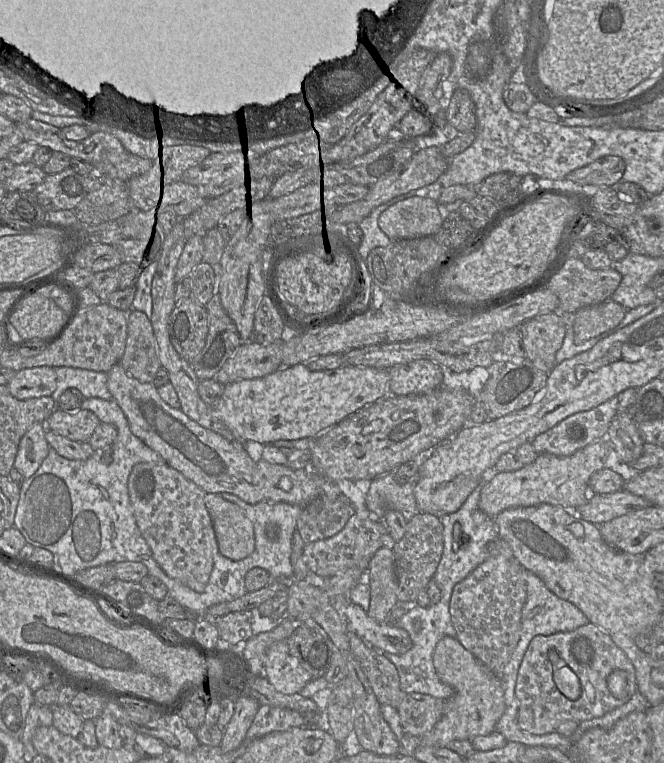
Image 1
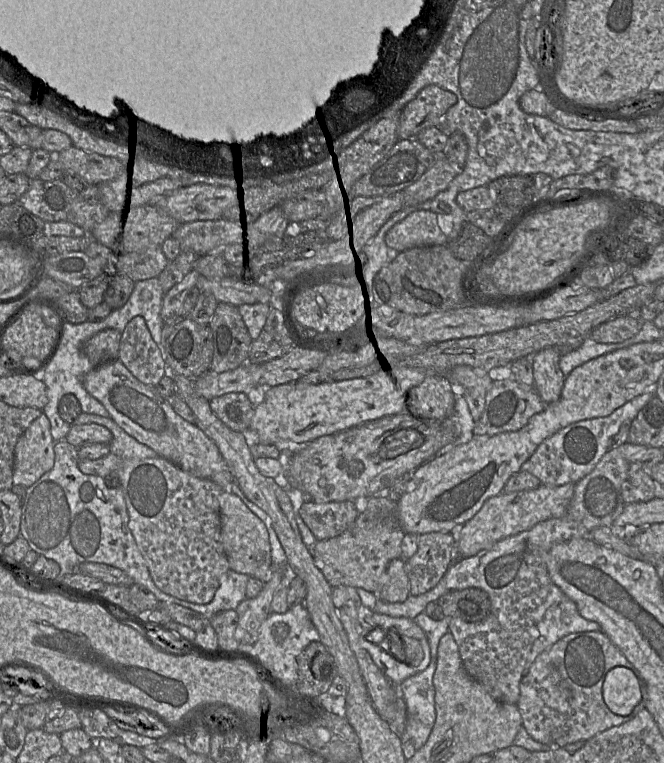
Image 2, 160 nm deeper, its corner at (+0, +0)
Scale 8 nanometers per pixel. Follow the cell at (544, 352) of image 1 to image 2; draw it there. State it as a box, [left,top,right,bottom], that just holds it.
[532,348,565,404]

